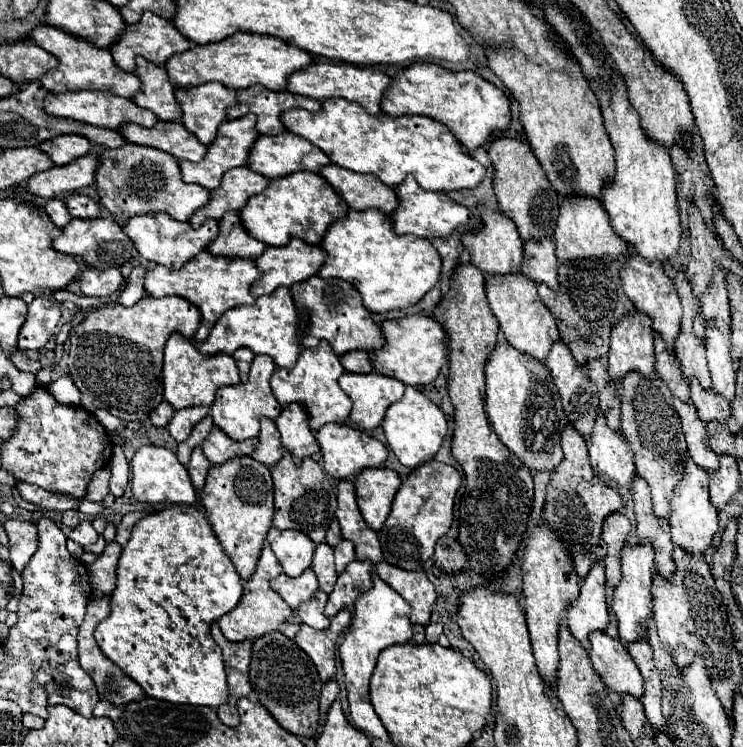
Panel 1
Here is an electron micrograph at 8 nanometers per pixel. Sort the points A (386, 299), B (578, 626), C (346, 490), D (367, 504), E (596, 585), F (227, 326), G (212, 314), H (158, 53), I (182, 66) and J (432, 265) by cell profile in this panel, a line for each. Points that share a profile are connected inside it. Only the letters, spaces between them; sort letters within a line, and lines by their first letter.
A J
B E
C
D
F
G
H
I

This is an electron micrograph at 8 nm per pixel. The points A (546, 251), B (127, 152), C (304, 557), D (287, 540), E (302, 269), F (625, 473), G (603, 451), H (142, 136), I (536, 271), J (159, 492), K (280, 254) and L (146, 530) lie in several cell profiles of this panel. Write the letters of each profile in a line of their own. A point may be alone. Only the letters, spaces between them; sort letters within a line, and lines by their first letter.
A I
B
C D
E K
F G
H
J
L

